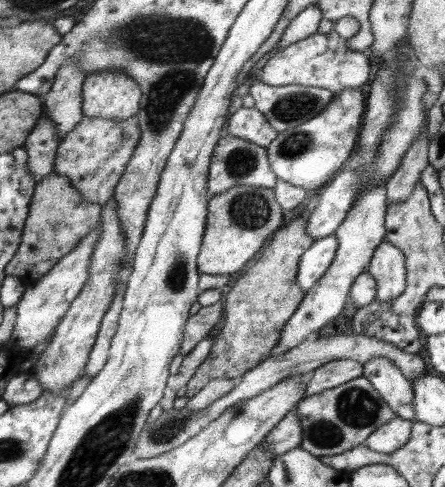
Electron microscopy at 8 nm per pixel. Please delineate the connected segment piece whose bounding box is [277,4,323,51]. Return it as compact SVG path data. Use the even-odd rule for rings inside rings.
M311 4L306 10L300 12L285 28L285 32L277 44L277 50L284 50L287 46L312 36L317 32L322 19L322 11Z

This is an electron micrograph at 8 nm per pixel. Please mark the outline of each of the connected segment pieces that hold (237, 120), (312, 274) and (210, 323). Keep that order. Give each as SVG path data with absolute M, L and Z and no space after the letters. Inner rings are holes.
M241 107L236 110L228 119L226 132L256 143L265 149L279 133L255 107Z
M335 234L319 238L304 252L300 258L297 281L300 288L306 292L314 286L320 277L328 270L334 261L338 242Z
M221 301L210 306L201 307L188 322L181 353L190 354L196 348L198 342L208 337L208 333L218 324L222 314L224 314L224 304Z

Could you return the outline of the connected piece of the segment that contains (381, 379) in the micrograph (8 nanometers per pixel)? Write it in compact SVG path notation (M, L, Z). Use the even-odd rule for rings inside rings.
M377 356L364 362L362 377L372 383L398 417L404 420L415 420L412 382L402 374L391 358Z

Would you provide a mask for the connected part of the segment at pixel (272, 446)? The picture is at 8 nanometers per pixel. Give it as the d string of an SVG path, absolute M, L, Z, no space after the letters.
M297 406L291 410L276 426L266 435L261 442L276 455L285 454L289 450L298 448L302 442L302 429L297 417Z

